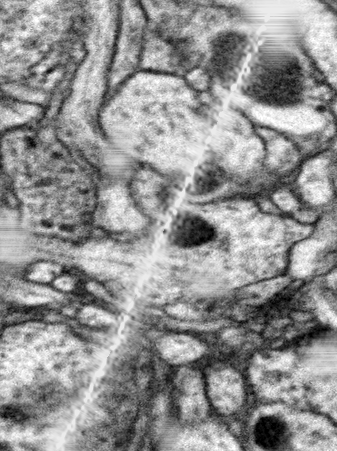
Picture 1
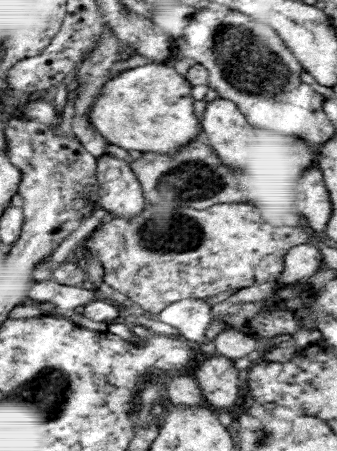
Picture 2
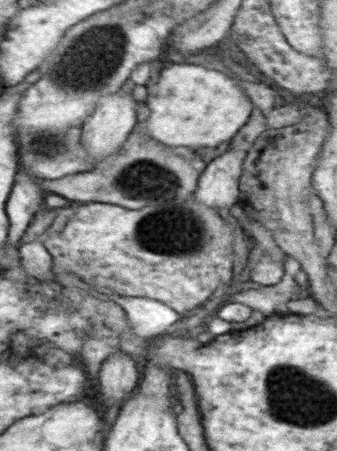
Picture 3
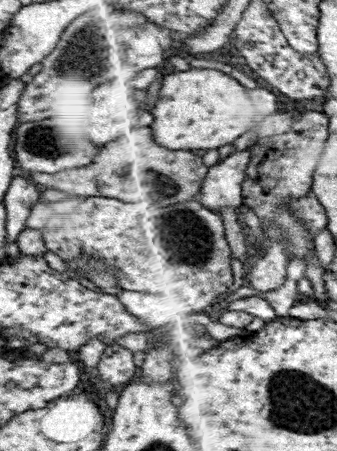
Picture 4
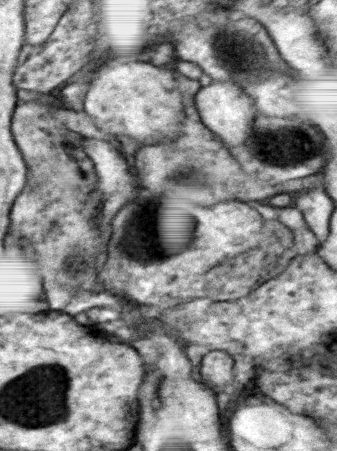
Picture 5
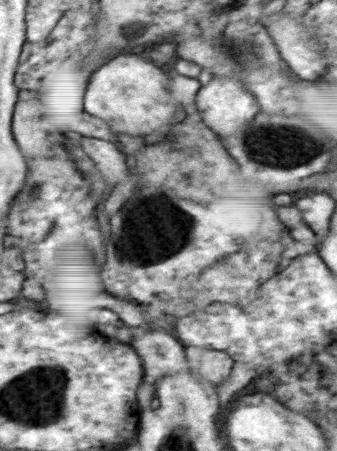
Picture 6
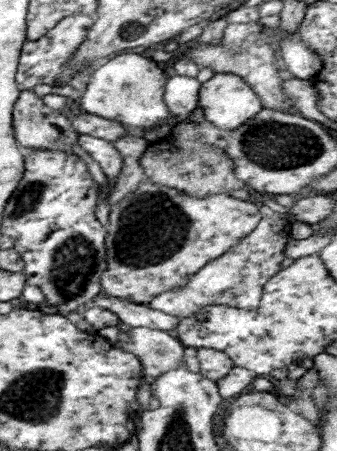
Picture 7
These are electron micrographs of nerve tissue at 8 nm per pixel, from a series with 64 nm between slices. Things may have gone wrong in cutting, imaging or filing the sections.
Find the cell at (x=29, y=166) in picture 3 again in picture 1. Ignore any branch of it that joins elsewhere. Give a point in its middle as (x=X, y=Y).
(x=283, y=155)

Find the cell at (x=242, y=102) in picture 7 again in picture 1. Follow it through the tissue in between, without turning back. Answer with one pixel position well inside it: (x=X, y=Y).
(x=239, y=152)

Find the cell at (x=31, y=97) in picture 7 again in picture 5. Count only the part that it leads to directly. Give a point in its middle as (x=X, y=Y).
(x=48, y=148)

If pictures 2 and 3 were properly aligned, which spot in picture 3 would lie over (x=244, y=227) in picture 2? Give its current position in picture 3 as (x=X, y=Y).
(x=92, y=227)

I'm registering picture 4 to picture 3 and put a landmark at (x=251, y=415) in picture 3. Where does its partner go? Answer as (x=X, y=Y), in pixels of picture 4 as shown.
(x=253, y=421)

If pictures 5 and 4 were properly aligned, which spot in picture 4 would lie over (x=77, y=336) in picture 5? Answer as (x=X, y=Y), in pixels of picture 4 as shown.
(x=261, y=342)

